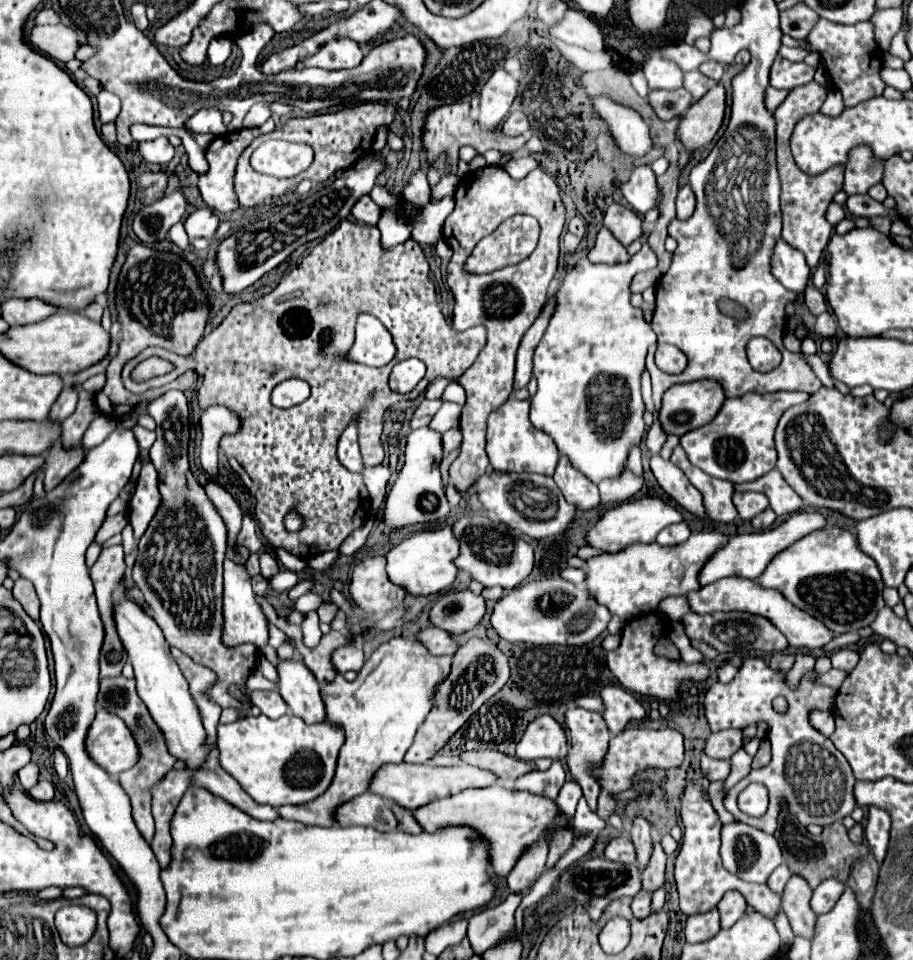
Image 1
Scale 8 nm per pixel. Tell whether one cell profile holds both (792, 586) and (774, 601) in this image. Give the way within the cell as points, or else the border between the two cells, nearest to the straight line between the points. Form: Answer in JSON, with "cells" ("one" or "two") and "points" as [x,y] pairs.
{"cells":"two","points":[[756,580],[763,587],[782,591],[783,595],[795,607],[802,609],[805,613],[809,613],[815,619],[819,619],[831,631]]}

